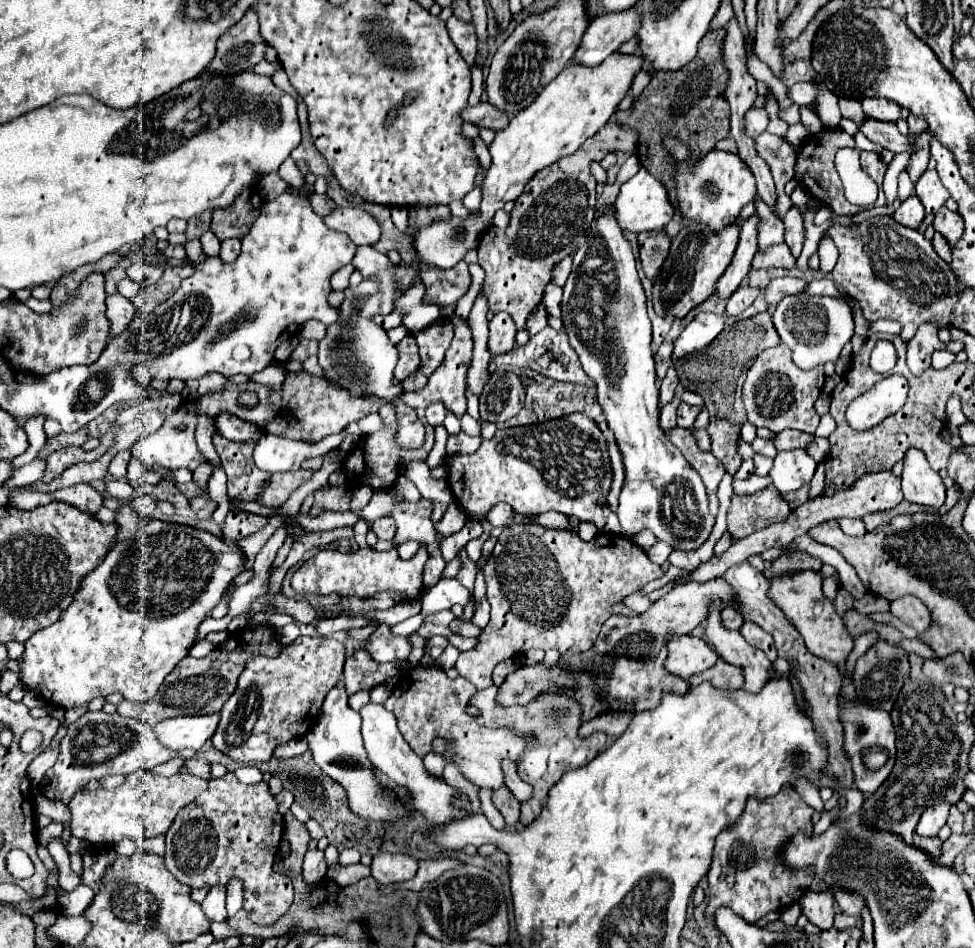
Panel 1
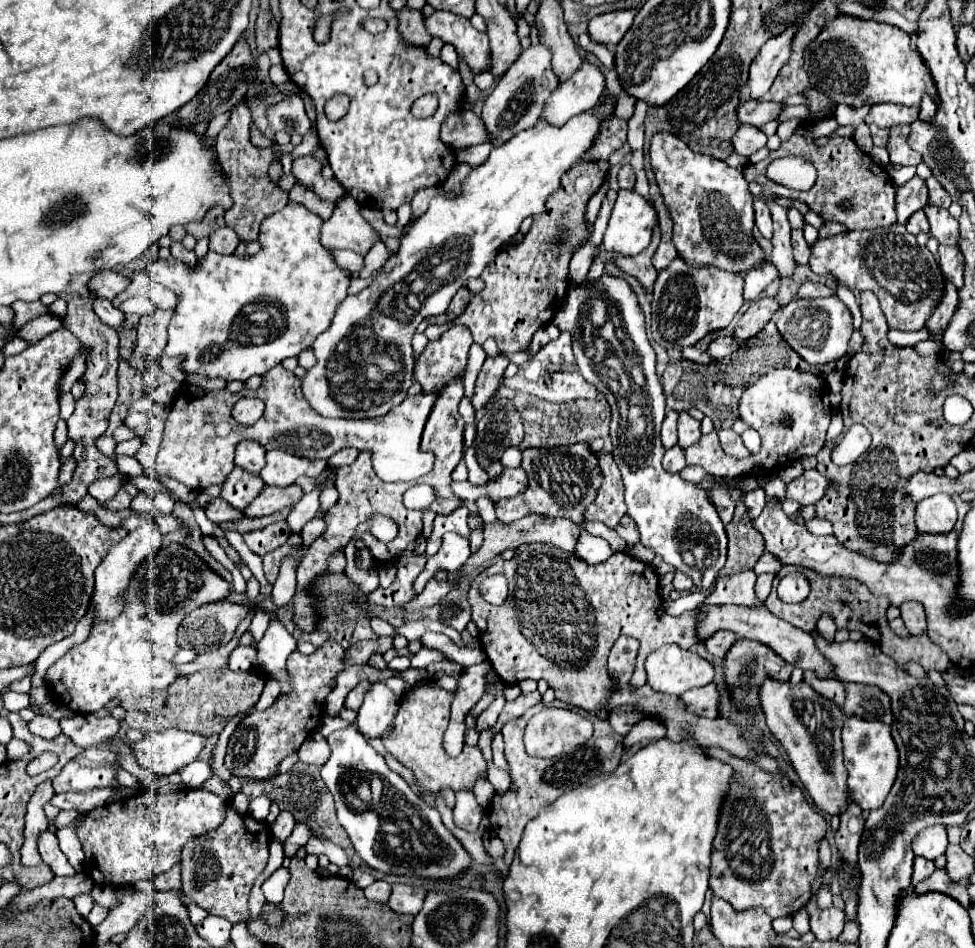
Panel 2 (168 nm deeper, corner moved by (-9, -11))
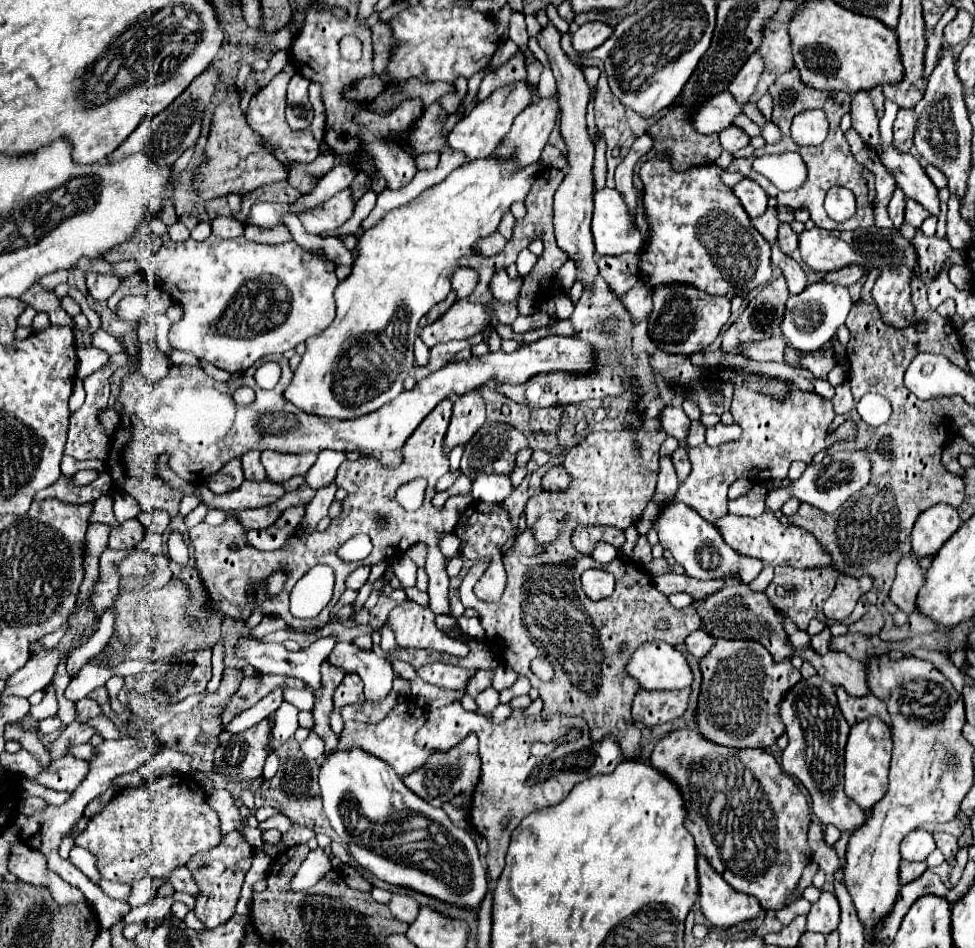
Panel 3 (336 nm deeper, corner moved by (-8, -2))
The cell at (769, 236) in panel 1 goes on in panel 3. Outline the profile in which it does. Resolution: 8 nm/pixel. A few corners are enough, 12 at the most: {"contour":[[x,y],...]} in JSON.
{"contour":[[752,179],[734,185],[740,199],[752,219],[764,215],[768,195]]}

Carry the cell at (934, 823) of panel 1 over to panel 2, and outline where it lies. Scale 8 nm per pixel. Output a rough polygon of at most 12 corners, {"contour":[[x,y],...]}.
{"contour":[[929,826],[913,840],[915,856],[935,860],[945,854],[945,826]]}

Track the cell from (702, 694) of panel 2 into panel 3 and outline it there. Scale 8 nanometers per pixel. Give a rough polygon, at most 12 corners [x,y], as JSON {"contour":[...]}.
{"contour":[[688,689],[634,697],[632,719],[660,725],[684,715]]}

